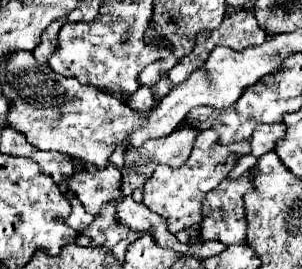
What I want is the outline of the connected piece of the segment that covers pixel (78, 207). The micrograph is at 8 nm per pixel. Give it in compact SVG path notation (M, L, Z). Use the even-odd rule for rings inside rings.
M64 193L64 197L70 201L70 205L72 205L72 213L68 215L68 217L62 217L62 219L56 219L56 221L60 221L60 223L66 223L68 227L72 227L72 229L76 229L78 233L80 231L84 231L84 227L88 227L90 223L92 223L92 219L94 219L94 215L90 215L90 213L86 213L84 211L84 207L82 207L82 203L76 199L76 195L74 193Z

